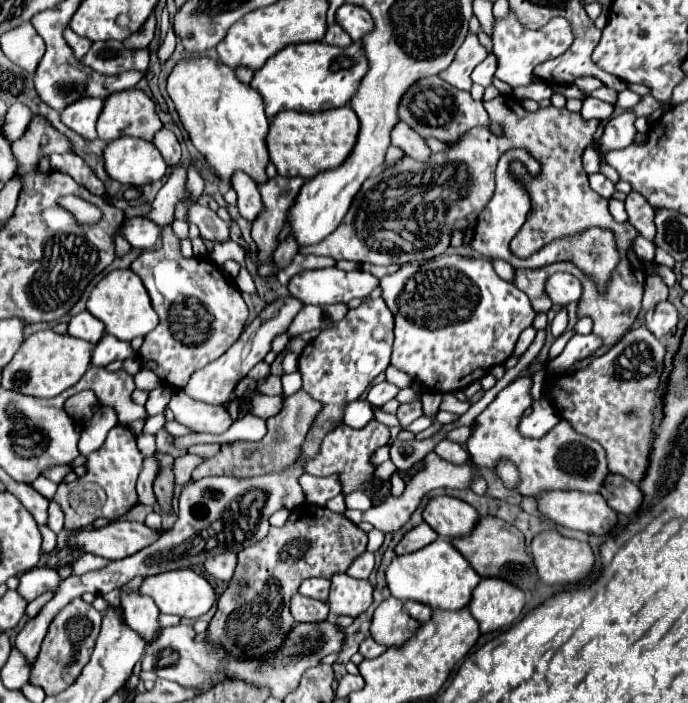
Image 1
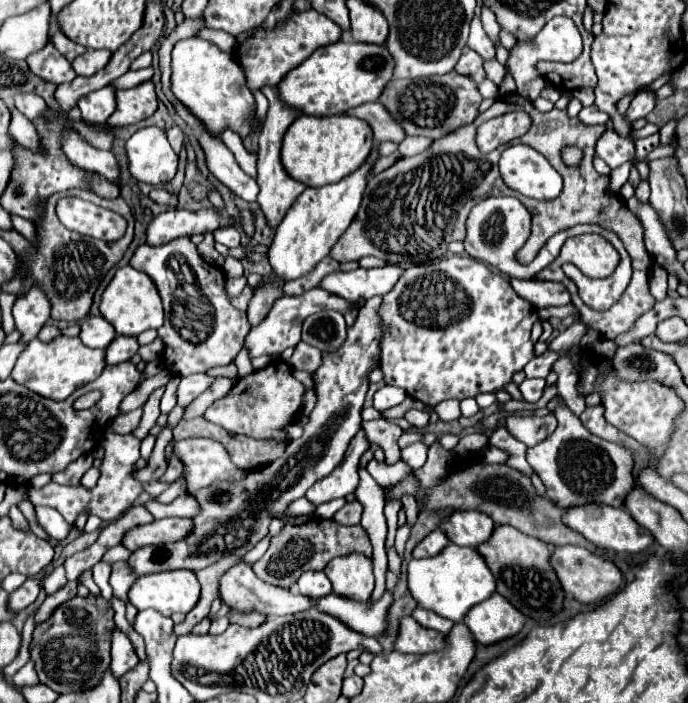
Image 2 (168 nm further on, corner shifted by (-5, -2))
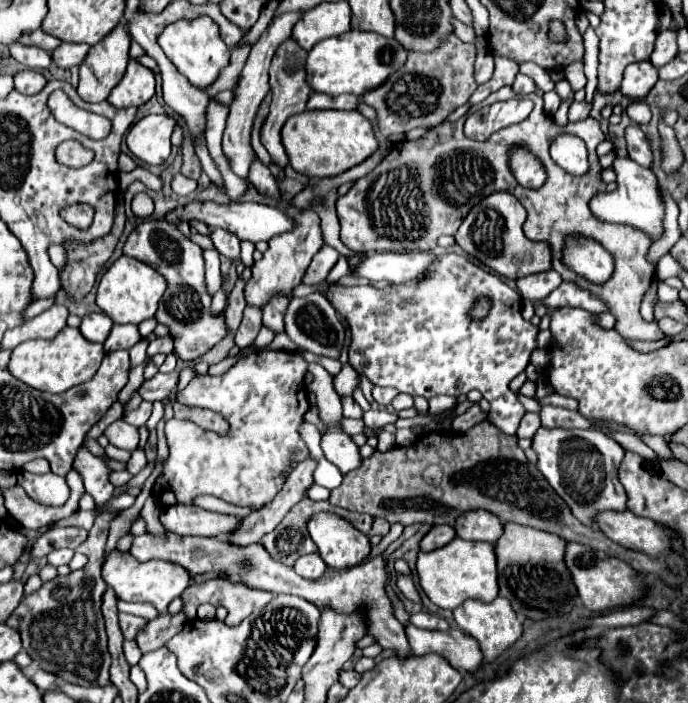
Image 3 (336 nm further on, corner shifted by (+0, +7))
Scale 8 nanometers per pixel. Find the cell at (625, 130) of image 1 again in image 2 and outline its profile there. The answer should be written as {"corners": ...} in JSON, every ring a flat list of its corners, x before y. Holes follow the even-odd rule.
{"corners":[[638,90,628,106,626,116,630,118,630,122,644,118,648,112,654,110,654,104,656,104,656,94,652,90]]}

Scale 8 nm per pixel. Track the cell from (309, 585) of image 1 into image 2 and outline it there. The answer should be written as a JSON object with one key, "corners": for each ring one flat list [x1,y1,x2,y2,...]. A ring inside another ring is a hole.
{"corners":[[304,572,298,578,298,590,304,596,326,596,332,592,332,584,324,572]]}

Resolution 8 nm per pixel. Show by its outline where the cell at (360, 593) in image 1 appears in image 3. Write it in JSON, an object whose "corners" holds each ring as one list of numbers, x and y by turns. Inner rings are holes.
{"corners":[[313,515,313,519,307,523,307,529,311,533,311,539,319,547,319,555,325,565,335,571,357,567,371,553,369,537,355,531,351,523,337,515]]}

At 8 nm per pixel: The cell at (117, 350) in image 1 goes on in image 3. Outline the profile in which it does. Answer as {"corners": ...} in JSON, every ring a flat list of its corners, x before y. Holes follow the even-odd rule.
{"corners":[[113,325,109,337,103,345,105,345,105,351,111,353,111,351,117,351,117,349,131,349,137,341,141,341,137,325,127,325,127,327]]}

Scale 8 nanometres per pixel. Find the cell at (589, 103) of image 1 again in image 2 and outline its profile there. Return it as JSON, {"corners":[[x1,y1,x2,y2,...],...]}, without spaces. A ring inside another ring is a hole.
{"corners":[[596,106,582,108,580,114,578,114,578,118,580,118,582,124,606,124,606,122,610,120,610,118,608,118,604,112,600,112]]}

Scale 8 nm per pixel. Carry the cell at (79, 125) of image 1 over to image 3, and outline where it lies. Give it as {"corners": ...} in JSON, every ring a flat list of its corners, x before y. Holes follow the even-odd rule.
{"corners":[[123,25,107,35,103,43,91,47,87,61,79,65,77,93,87,103,101,103,109,97,111,89,125,75,129,63,131,37]]}

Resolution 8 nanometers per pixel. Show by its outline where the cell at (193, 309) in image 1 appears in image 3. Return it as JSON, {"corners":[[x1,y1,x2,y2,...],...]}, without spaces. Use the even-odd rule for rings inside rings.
{"corners":[[163,219,141,223,127,237,123,253,151,265,167,279,167,291,159,303,155,319,157,323,169,327,175,343,175,355,181,361,193,361,205,355,221,339,227,337,229,329,225,315,211,313,211,295,205,283,205,261,201,257,201,247,185,237,177,227,163,223]]}

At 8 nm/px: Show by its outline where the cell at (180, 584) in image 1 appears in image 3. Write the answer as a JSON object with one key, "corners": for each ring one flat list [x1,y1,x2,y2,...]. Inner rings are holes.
{"corners":[[113,551,107,557,107,561,103,565,103,579,109,587,115,589,115,593,121,601,149,601,159,609,159,613,165,613,167,605,175,597,181,597,181,593,191,583,191,575,177,563,169,563,169,561,161,561,161,559,141,563,133,555,119,553,119,551]]}

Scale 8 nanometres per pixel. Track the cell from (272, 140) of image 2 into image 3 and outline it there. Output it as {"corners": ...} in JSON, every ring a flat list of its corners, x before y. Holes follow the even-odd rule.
{"corners":[[287,39,279,45,273,61,271,61,271,69,269,69,269,87,271,87,271,107,269,107,269,115,261,127,261,143,265,145,265,149,271,155,271,165,277,165,279,169,285,169,289,165,287,153,283,149,281,143,281,127,283,123,291,117,297,115,301,111,305,111,307,99,311,95,311,89,305,83,305,57,307,51,303,51,293,39]]}

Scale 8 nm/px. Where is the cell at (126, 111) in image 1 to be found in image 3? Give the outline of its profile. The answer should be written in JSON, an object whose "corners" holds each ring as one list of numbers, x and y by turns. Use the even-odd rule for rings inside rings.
{"corners":[[131,59,127,73,119,81,119,85,111,91,107,101,119,109,121,107,141,107,153,95,155,95,153,71]]}

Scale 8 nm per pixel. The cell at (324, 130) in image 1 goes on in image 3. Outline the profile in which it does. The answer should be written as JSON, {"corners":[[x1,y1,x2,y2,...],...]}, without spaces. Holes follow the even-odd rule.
{"corners":[[303,111,283,125,281,131,285,151,289,155,289,165,311,179,321,179,323,175,339,175,361,161,365,161,375,149,377,139,371,129,369,119,365,119,359,111]]}

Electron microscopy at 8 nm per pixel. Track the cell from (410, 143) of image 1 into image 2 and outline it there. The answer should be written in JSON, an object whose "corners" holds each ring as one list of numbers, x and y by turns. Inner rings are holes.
{"corners":[[368,102,368,104,360,104,360,108,352,108,352,112,346,112,348,116,356,116,364,122,370,124,370,128,374,130,376,142,382,140,392,140,392,142,400,142,406,138,404,130,392,120,390,112,378,104,378,102]]}

